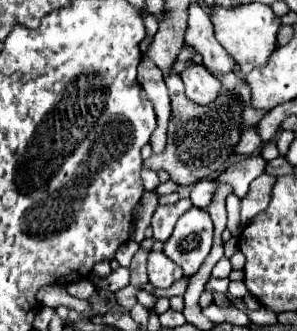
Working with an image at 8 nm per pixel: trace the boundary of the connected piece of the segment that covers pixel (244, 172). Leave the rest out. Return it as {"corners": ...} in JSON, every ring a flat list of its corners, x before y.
{"corners":[[248,155,240,161,230,163,228,169,216,177,216,187,228,183,232,185,234,193,242,199,248,193,248,185,258,175,262,175,264,169,266,169,266,159,262,159,262,155]]}

